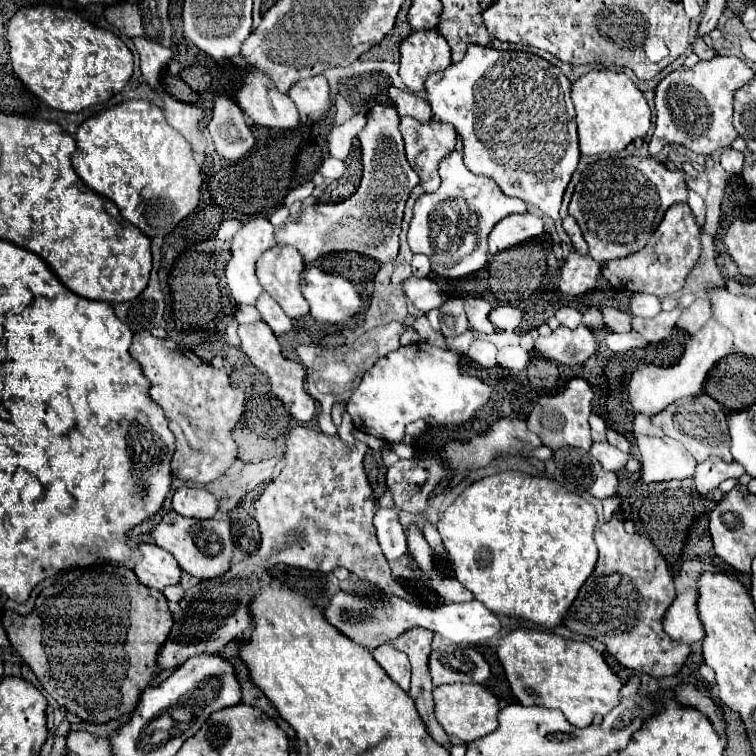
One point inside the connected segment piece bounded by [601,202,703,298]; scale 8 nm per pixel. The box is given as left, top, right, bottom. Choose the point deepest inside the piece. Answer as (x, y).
(660, 269)

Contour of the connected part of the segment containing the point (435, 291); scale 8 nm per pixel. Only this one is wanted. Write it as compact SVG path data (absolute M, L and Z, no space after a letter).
M405 278L401 282L401 290L421 314L427 314L429 310L441 306L447 298L431 278Z

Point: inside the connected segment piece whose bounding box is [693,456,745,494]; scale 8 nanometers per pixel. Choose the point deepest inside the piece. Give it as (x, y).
(709, 474)

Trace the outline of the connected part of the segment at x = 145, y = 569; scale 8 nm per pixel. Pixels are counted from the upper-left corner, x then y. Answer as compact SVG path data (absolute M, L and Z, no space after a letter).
M143 542L143 558L135 562L133 572L137 574L139 582L155 590L163 590L165 586L177 584L181 576L181 568L175 558L169 552L157 548L155 544L147 542Z

